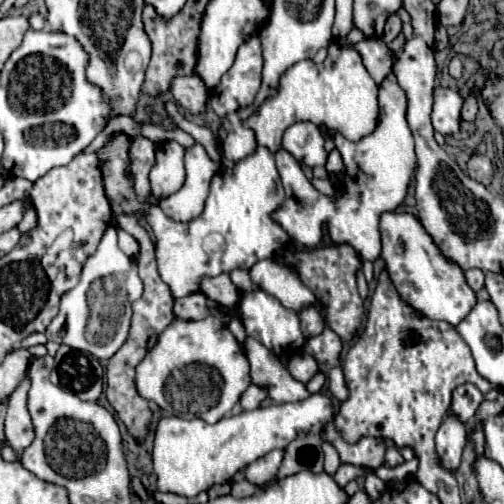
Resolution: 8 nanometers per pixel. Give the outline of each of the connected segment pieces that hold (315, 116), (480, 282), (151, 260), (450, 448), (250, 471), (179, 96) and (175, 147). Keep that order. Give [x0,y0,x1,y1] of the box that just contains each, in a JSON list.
[[248,42,378,152],[464,268,484,292],[106,212,174,442],[436,414,468,472],[244,450,284,486],[170,74,208,114],[150,140,184,200]]

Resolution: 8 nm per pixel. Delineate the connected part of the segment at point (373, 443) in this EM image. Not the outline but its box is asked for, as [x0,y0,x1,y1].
[322,422,386,470]

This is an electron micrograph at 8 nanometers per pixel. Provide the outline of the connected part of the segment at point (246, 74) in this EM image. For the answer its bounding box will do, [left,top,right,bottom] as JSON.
[210,36,262,116]

